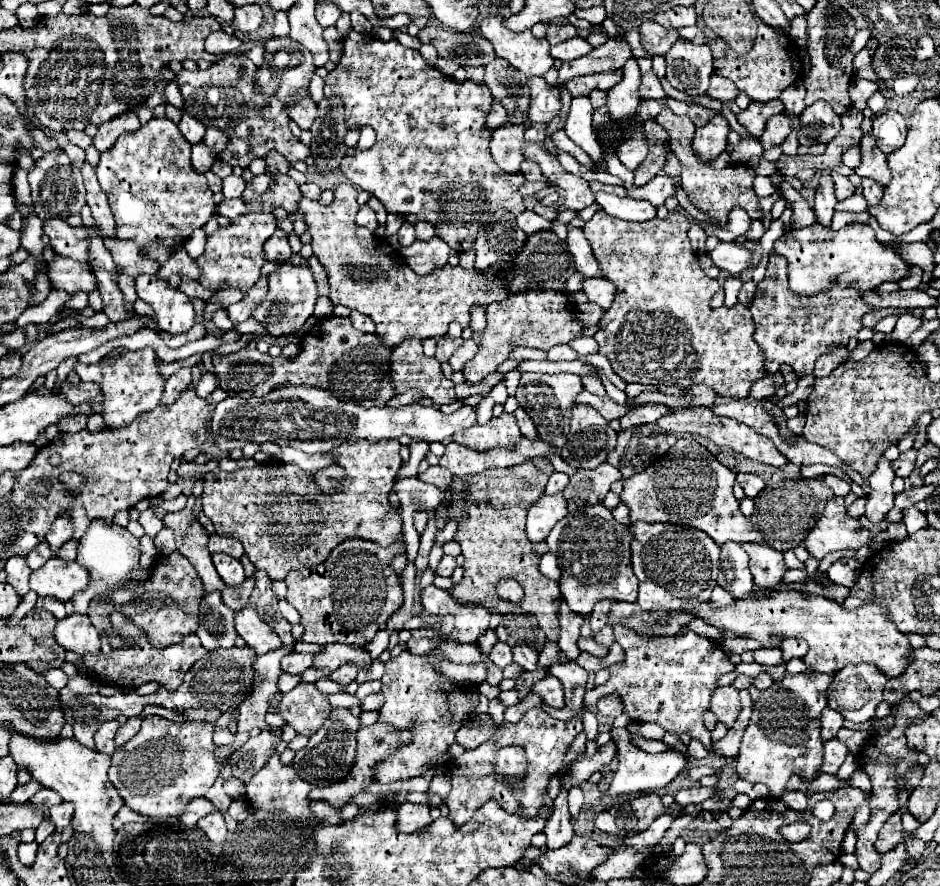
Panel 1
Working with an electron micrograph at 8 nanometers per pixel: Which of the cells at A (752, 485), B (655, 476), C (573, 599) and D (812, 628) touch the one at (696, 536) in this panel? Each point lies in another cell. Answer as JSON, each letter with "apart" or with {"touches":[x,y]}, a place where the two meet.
{"A":"apart","B":{"touches":[683,525]},"C":{"touches":[631,563]},"D":{"touches":[702,601]}}

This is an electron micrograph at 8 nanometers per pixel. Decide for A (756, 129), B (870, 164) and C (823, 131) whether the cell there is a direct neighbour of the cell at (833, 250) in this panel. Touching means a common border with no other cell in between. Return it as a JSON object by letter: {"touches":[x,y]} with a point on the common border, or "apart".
{"A":"apart","B":"apart","C":"apart"}

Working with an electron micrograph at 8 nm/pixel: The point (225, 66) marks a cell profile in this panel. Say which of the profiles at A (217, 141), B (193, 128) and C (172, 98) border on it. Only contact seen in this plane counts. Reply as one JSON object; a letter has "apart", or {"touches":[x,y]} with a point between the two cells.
{"A":{"touches":[224,136]},"B":{"touches":[195,118]},"C":{"touches":[179,92]}}

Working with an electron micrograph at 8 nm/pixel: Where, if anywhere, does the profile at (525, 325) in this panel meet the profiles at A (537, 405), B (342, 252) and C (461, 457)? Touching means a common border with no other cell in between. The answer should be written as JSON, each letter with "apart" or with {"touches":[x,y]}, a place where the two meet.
{"A":"apart","B":{"touches":[498,301]},"C":"apart"}

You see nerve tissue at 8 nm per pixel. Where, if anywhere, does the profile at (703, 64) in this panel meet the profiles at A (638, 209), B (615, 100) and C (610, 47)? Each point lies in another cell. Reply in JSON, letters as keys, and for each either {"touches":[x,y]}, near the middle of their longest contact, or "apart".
{"A":"apart","B":"apart","C":"apart"}

